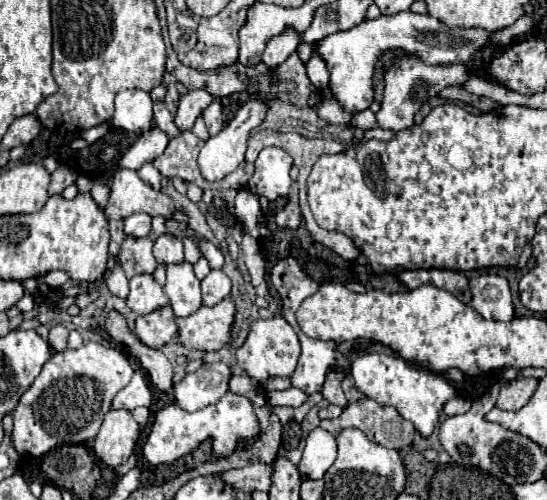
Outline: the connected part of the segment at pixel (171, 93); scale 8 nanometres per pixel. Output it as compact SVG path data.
M164 74L164 86L166 86L166 98L164 98L164 102L166 102L166 106L168 106L168 110L174 114L176 112L176 104L178 104L178 98L180 96L184 96L188 90L186 90L186 86L182 84L182 82L178 82L172 74Z

